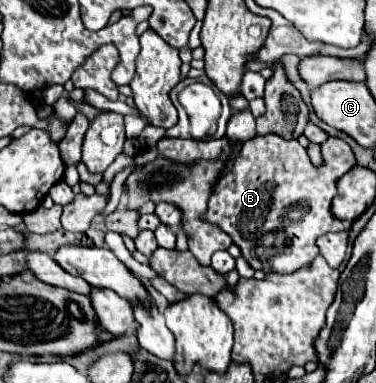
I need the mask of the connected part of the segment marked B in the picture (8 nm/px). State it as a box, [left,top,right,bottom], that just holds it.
[203,135,357,273]

